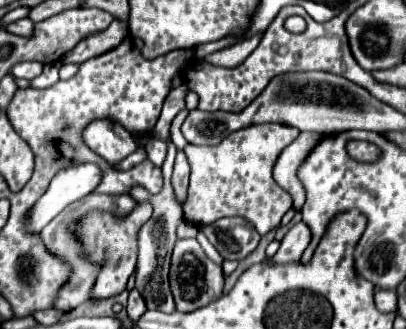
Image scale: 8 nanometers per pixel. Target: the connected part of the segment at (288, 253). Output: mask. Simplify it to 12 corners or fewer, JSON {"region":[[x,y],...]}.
{"region":[[304,221],[292,225],[270,263],[298,263],[312,239]]}

